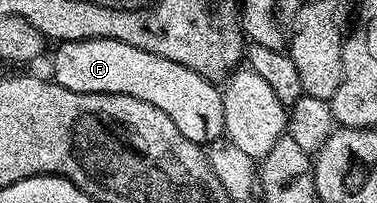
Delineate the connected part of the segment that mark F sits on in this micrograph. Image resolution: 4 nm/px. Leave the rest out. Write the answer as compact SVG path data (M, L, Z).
M71 39L60 44L61 47L53 55L52 82L63 85L63 89L71 89L71 93L119 93L127 97L139 97L139 101L147 101L147 105L155 105L155 109L163 109L175 121L175 129L187 137L187 141L208 145L222 138L225 133L223 121L223 101L221 91L210 80L199 73L179 65L175 61L167 61L167 57L159 57L155 53L147 53L135 45L127 45L118 39Z

